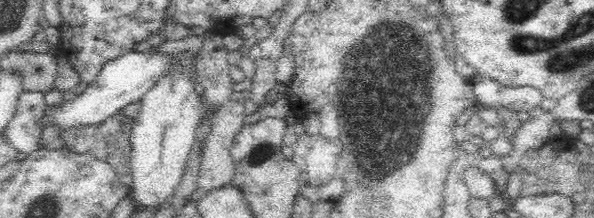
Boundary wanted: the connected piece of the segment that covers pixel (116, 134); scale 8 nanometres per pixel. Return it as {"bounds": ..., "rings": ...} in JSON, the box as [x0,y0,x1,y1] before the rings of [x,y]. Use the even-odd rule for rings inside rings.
{"bounds":[60,113,135,187],"rings":[[[122,113],[109,117],[107,120],[92,125],[74,126],[60,130],[60,139],[64,141],[64,147],[69,150],[75,150],[78,153],[90,154],[95,158],[110,163],[115,169],[120,184],[130,187],[132,185],[131,177],[131,129],[135,119],[126,117]]]}

